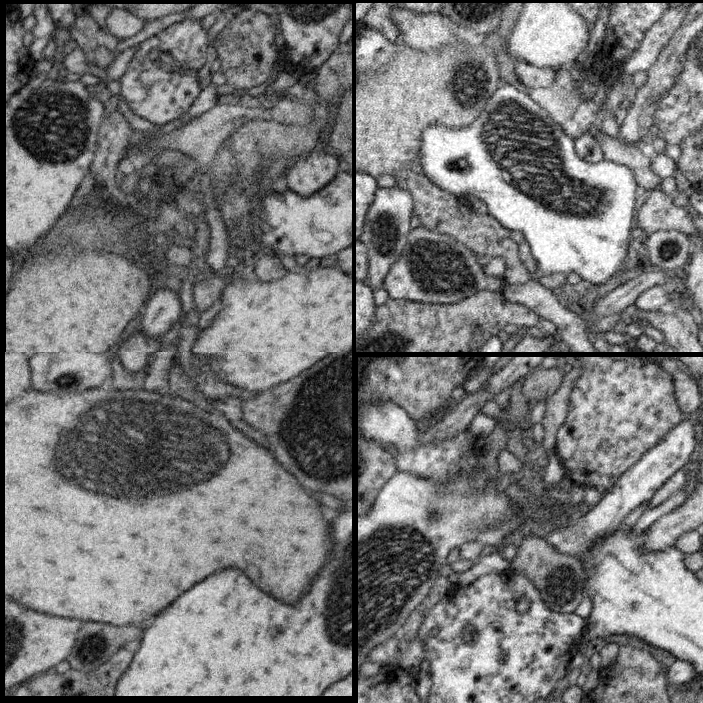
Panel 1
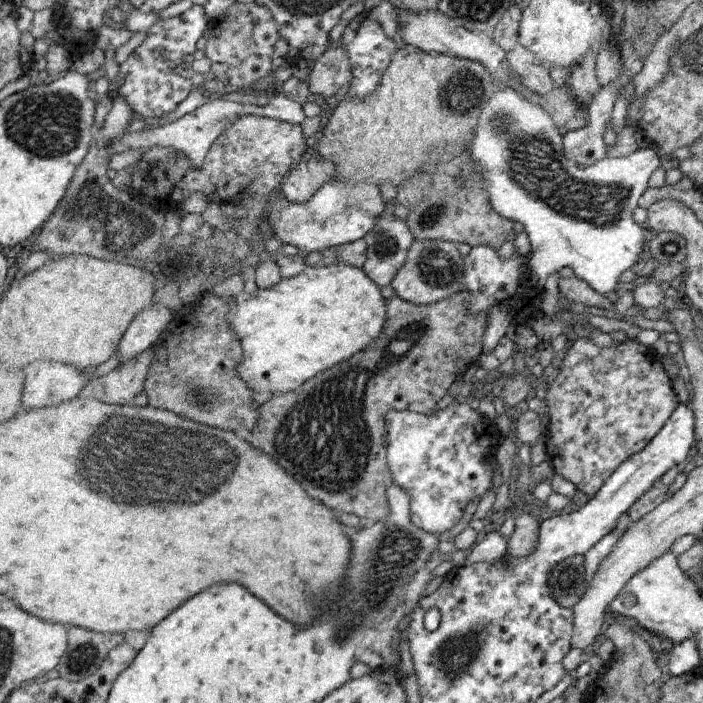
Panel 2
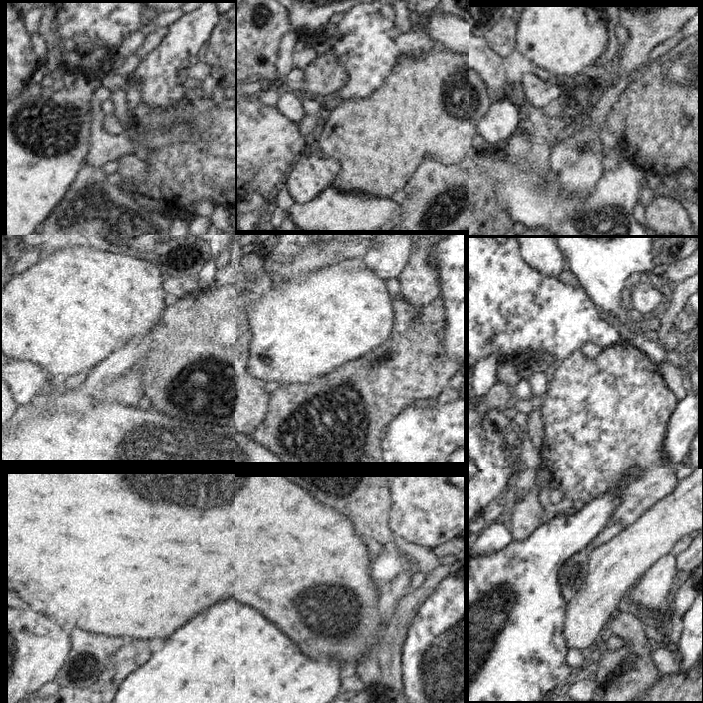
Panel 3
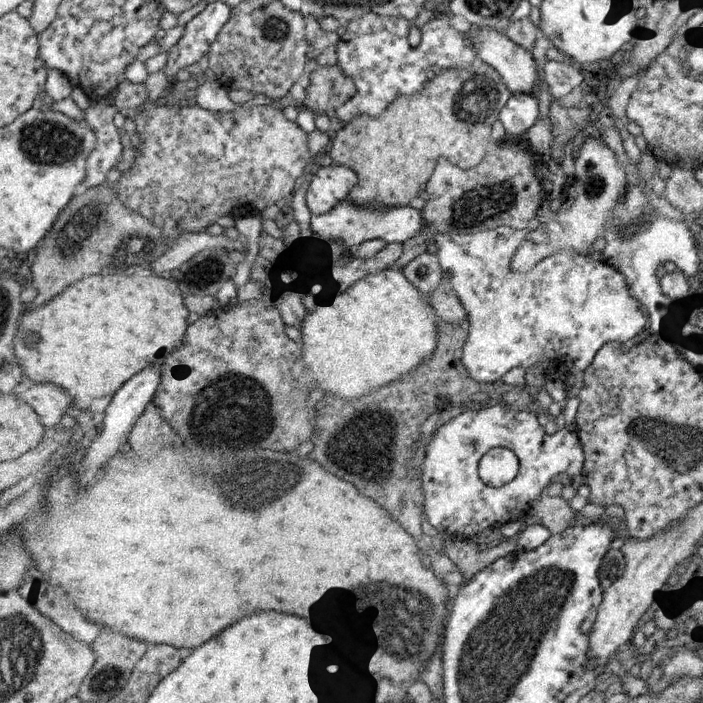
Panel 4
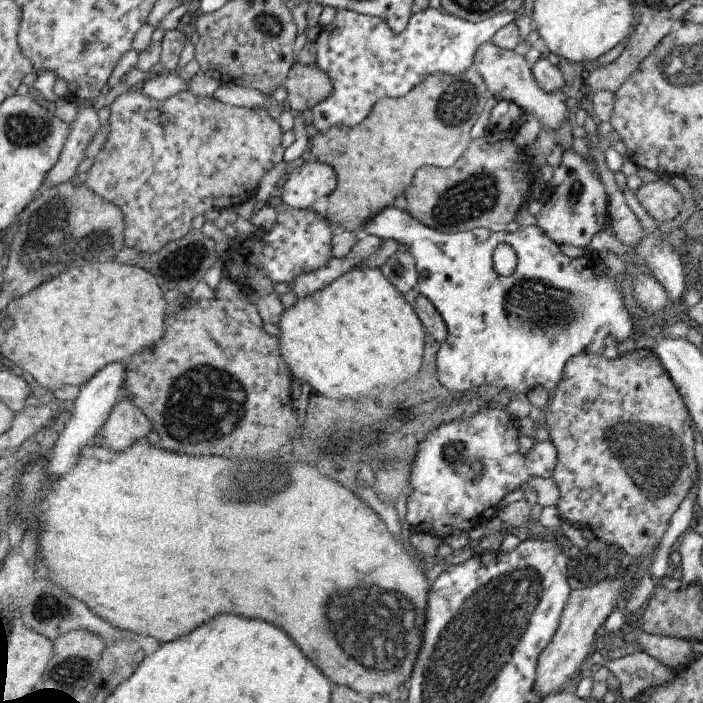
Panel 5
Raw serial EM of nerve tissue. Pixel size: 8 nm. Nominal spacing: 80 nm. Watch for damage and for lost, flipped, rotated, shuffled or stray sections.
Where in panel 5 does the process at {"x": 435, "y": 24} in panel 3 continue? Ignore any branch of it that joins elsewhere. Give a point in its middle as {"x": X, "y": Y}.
{"x": 509, "y": 76}

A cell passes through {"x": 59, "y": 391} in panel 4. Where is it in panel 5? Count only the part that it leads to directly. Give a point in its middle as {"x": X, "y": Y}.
{"x": 10, "y": 386}

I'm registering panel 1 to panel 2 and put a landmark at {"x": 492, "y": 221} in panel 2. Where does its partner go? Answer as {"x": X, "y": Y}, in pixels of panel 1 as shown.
{"x": 496, "y": 224}

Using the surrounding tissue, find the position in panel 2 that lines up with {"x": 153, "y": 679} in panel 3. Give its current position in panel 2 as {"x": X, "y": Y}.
{"x": 146, "y": 674}

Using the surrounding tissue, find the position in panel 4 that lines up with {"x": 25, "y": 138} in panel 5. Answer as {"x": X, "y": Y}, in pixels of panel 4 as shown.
{"x": 43, "y": 152}

